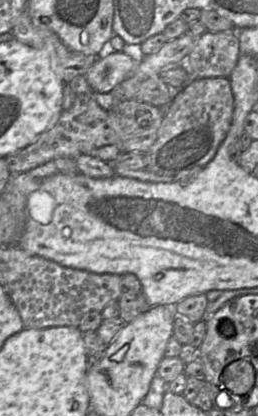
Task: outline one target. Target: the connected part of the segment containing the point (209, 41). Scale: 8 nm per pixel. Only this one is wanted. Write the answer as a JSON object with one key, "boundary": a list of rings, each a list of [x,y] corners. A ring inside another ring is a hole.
{"boundary":[[[236,29],[206,31],[187,57],[186,71],[193,79],[229,78],[240,55]]]}

